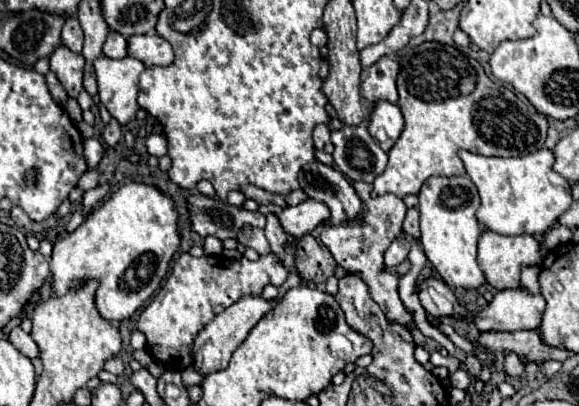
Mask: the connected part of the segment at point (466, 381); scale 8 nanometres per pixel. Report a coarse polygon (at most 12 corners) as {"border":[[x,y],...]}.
{"border":[[464,369],[450,373],[452,387],[468,389],[470,377]]}

